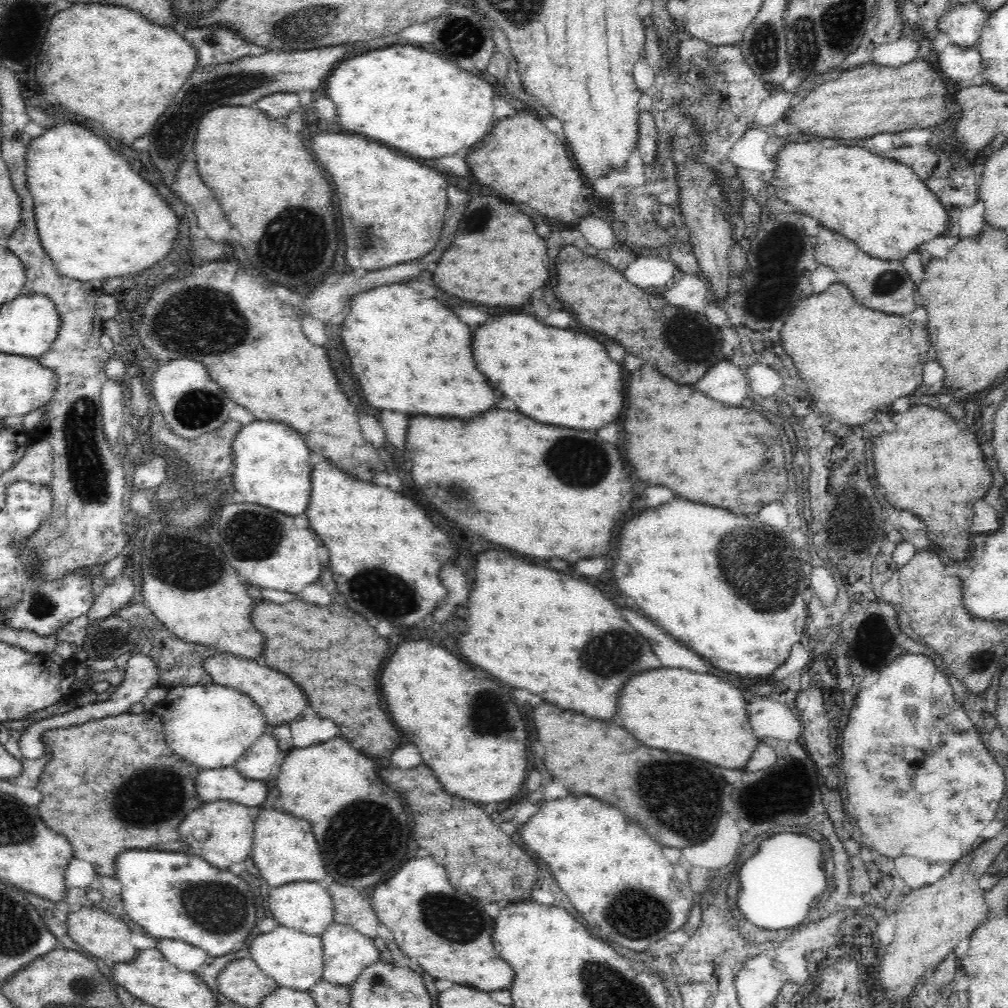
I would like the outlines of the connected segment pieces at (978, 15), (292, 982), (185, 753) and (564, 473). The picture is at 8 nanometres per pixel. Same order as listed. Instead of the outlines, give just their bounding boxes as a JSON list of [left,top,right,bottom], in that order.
[[939,2,988,46],[249,925,322,992],[160,683,267,768],[406,410,632,562]]

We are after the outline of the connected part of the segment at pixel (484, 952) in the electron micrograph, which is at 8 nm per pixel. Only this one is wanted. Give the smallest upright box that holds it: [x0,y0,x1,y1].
[369,856,514,992]

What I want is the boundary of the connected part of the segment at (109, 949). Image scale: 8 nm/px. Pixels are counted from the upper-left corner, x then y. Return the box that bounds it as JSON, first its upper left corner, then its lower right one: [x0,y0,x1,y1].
[66,903,136,974]

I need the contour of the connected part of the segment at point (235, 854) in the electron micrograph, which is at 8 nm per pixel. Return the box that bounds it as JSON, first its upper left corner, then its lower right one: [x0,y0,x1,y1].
[178,800,254,868]

